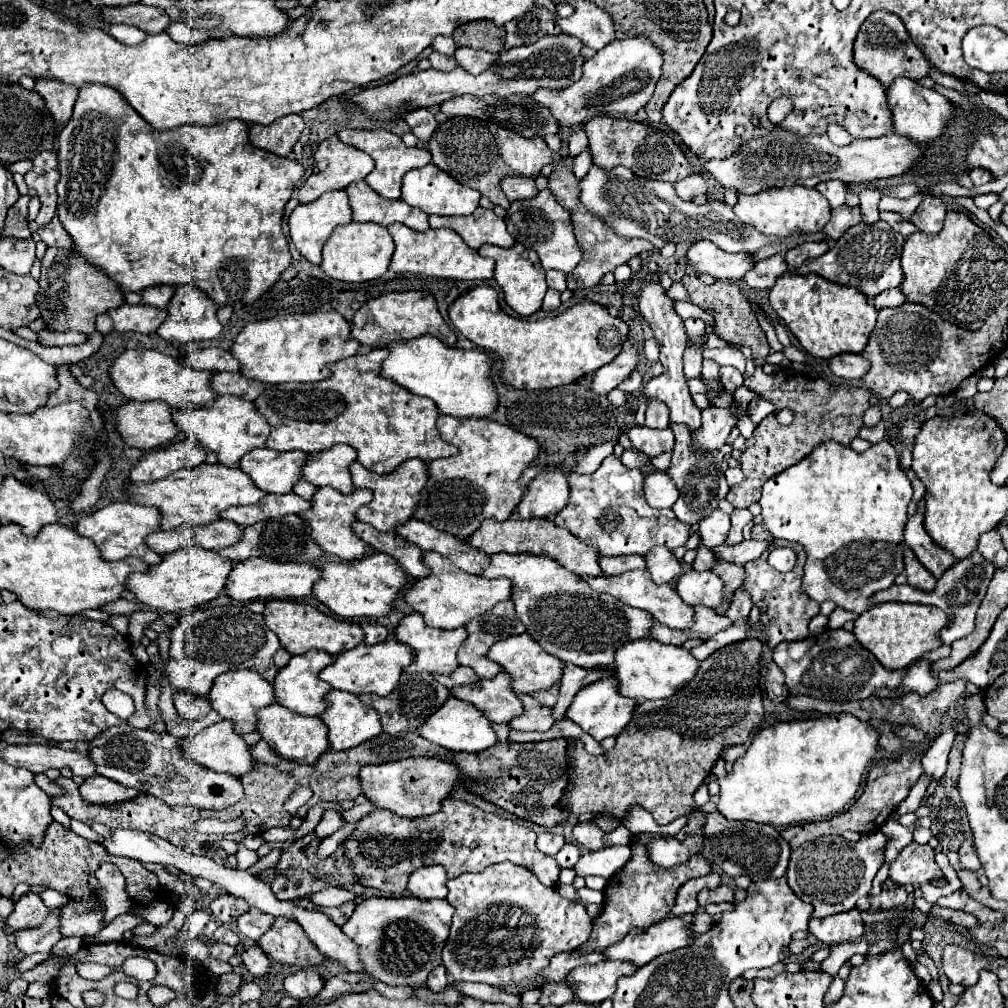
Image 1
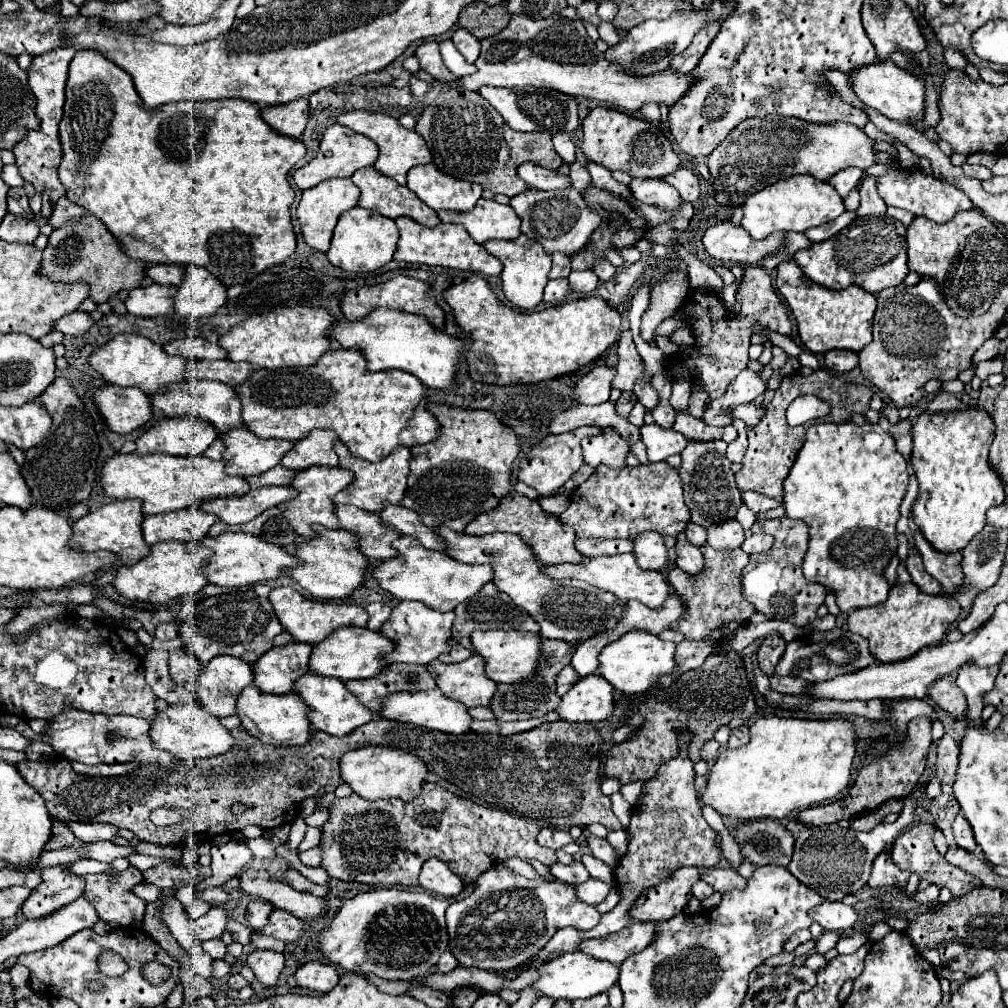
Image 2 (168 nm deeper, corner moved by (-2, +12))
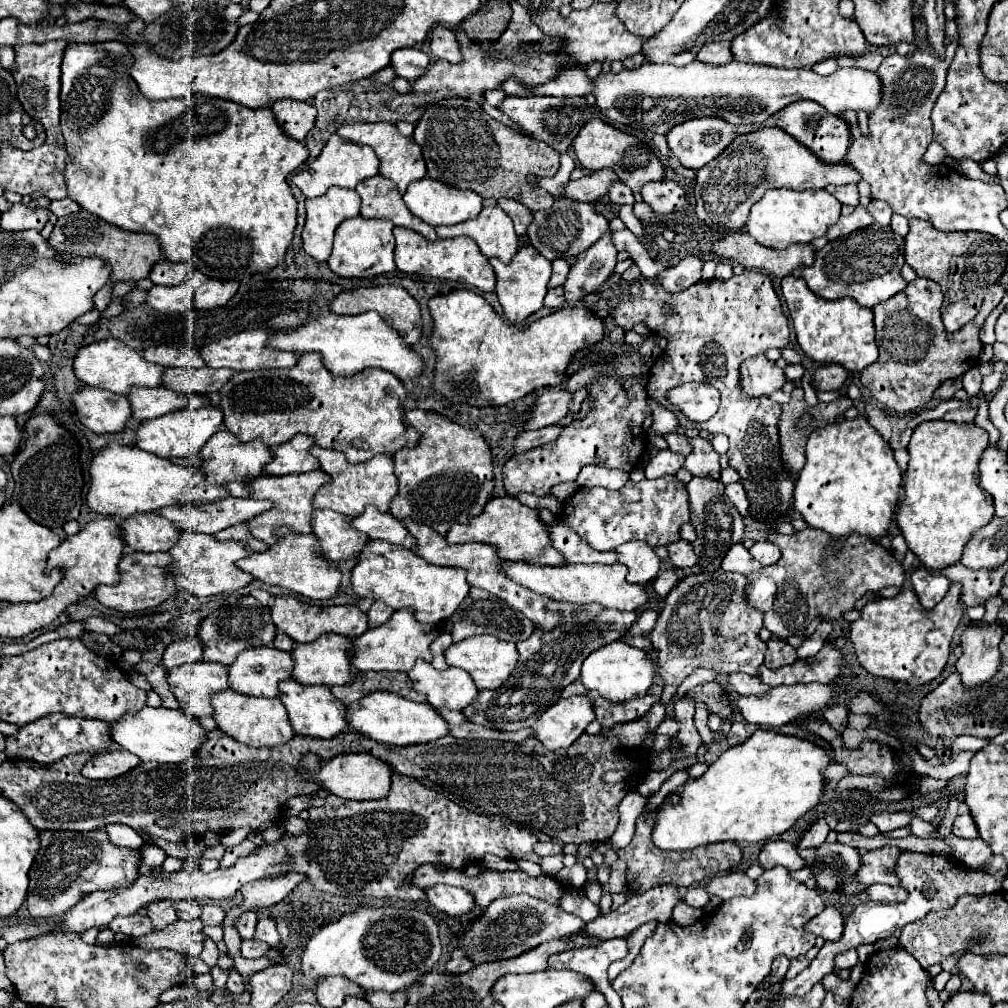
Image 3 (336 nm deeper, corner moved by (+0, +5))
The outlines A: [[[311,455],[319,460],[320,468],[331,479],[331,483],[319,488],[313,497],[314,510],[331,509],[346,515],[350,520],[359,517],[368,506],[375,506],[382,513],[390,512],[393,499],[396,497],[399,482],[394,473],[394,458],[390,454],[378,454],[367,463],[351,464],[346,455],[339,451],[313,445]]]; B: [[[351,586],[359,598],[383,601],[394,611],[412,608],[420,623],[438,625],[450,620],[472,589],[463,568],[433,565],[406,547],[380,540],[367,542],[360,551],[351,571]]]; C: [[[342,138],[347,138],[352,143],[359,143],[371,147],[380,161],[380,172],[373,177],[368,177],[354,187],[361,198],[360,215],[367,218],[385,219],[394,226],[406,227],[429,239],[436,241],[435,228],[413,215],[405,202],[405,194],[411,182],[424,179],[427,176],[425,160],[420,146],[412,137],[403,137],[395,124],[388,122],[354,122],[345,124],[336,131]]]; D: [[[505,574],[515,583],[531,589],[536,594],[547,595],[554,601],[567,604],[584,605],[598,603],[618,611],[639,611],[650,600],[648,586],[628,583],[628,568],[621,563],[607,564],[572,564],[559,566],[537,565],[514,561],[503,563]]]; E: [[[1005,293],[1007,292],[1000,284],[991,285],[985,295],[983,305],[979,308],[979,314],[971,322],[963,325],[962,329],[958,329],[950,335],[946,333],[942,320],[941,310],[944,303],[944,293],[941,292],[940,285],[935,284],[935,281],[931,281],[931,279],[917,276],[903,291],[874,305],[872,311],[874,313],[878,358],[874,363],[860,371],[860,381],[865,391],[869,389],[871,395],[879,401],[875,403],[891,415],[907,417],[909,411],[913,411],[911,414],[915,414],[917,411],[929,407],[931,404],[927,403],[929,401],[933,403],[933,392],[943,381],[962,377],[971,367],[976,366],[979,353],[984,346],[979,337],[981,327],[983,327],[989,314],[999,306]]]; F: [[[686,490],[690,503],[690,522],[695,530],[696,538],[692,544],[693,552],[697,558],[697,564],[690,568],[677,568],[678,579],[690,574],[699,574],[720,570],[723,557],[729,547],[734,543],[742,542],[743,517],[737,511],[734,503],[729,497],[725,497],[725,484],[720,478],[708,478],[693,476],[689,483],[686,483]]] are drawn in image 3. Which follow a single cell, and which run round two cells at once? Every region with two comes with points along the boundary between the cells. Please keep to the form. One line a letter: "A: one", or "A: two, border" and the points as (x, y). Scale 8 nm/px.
A: one
B: one
C: two, border (377, 174), (385, 176), (392, 181), (401, 194)
D: one
E: one
F: one

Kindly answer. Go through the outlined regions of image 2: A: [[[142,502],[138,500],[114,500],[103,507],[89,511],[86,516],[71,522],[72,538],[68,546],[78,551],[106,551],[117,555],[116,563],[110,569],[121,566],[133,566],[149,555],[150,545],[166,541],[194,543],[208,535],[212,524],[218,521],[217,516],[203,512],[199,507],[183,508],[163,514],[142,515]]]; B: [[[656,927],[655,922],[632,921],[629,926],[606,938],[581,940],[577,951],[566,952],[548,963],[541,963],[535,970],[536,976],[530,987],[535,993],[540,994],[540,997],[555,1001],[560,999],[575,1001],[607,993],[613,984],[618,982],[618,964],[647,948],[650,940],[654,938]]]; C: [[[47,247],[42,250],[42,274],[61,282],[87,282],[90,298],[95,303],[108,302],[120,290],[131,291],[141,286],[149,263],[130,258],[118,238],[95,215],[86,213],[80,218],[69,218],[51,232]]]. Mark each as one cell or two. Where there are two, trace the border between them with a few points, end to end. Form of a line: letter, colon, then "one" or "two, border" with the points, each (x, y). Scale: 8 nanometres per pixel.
A: two, border (144, 516), (140, 528), (142, 537), (150, 544)
B: two, border (577, 951), (595, 959), (601, 959), (604, 962), (617, 965)
C: one

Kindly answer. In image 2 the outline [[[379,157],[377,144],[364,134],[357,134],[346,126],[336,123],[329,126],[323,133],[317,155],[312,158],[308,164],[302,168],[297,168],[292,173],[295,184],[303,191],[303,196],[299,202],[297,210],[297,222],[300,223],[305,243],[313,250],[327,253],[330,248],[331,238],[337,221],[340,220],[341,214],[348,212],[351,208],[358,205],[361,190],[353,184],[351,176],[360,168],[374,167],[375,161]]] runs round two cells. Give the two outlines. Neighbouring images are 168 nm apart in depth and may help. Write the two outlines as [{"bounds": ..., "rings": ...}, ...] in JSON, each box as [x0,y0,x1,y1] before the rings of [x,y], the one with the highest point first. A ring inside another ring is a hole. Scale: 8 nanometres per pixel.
[{"bounds":[292,123,379,190],"rings":[[[336,123],[323,133],[317,155],[302,168],[292,173],[295,184],[301,190],[308,190],[331,178],[349,178],[360,168],[374,167],[379,157],[377,144],[364,134],[357,134],[346,126]]]},{"bounds":[296,178,361,253],"rings":[[[331,178],[302,191],[296,217],[301,225],[305,243],[315,251],[327,253],[337,221],[340,220],[341,214],[358,205],[361,190],[349,178]]]}]

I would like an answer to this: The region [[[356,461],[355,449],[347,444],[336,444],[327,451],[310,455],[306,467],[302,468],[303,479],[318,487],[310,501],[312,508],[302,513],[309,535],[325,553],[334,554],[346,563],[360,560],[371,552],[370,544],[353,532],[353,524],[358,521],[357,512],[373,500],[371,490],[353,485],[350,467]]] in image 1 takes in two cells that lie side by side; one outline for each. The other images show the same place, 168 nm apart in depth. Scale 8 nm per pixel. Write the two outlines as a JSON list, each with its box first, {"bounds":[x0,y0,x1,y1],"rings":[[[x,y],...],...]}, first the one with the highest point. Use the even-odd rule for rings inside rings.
[{"bounds":[302,444,357,495],"rings":[[[336,444],[329,450],[310,455],[302,468],[303,479],[317,487],[333,487],[344,495],[355,492],[351,464],[357,461],[357,452],[347,444]]]},{"bounds":[302,487,373,563],"rings":[[[318,487],[317,493],[311,499],[312,508],[302,513],[309,535],[327,554],[338,556],[342,562],[352,563],[354,560],[366,557],[371,552],[370,544],[357,537],[353,532],[353,524],[357,512],[373,500],[373,492],[369,489],[356,488],[352,494],[344,495],[333,487]]]}]

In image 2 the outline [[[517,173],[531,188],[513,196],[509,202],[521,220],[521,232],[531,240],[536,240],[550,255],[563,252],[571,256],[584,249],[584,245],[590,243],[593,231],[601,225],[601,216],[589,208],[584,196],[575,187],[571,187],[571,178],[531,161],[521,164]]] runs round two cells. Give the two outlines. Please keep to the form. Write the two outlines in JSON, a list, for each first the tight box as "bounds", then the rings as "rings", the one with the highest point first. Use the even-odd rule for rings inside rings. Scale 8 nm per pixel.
[{"bounds":[517,161,571,191],"rings":[[[527,161],[517,170],[518,176],[530,187],[543,191],[564,191],[571,187],[571,178],[553,170]]]},{"bounds":[509,187,601,256],"rings":[[[570,187],[564,191],[543,191],[531,188],[522,194],[513,196],[509,205],[513,207],[521,220],[521,232],[536,240],[550,255],[563,252],[571,256],[580,252],[584,245],[590,243],[591,235],[601,225],[601,216],[589,208],[584,196]]]}]

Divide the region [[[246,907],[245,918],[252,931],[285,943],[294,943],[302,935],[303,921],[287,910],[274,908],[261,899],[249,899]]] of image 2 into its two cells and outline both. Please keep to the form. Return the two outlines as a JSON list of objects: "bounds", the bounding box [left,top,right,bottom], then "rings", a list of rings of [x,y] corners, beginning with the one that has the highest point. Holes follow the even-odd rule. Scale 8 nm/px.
[{"bounds":[245,899,274,932],"rings":[[[249,899],[246,907],[247,914],[245,918],[247,919],[247,924],[249,924],[248,927],[254,932],[258,932],[267,924],[269,915],[274,910],[274,906],[271,903],[261,899]]]},{"bounds":[259,908,303,943],"rings":[[[274,908],[267,924],[259,930],[265,936],[273,936],[281,942],[294,943],[303,932],[303,921],[284,909]]]}]

